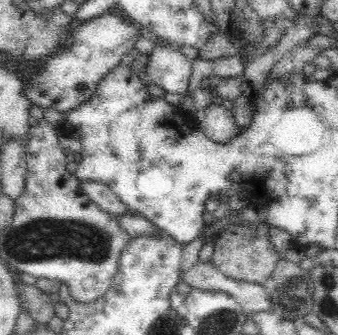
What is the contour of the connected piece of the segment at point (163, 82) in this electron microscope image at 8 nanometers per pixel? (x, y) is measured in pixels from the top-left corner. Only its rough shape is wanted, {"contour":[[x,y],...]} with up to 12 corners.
{"contour":[[171,45],[148,55],[150,83],[182,95],[191,62]]}

